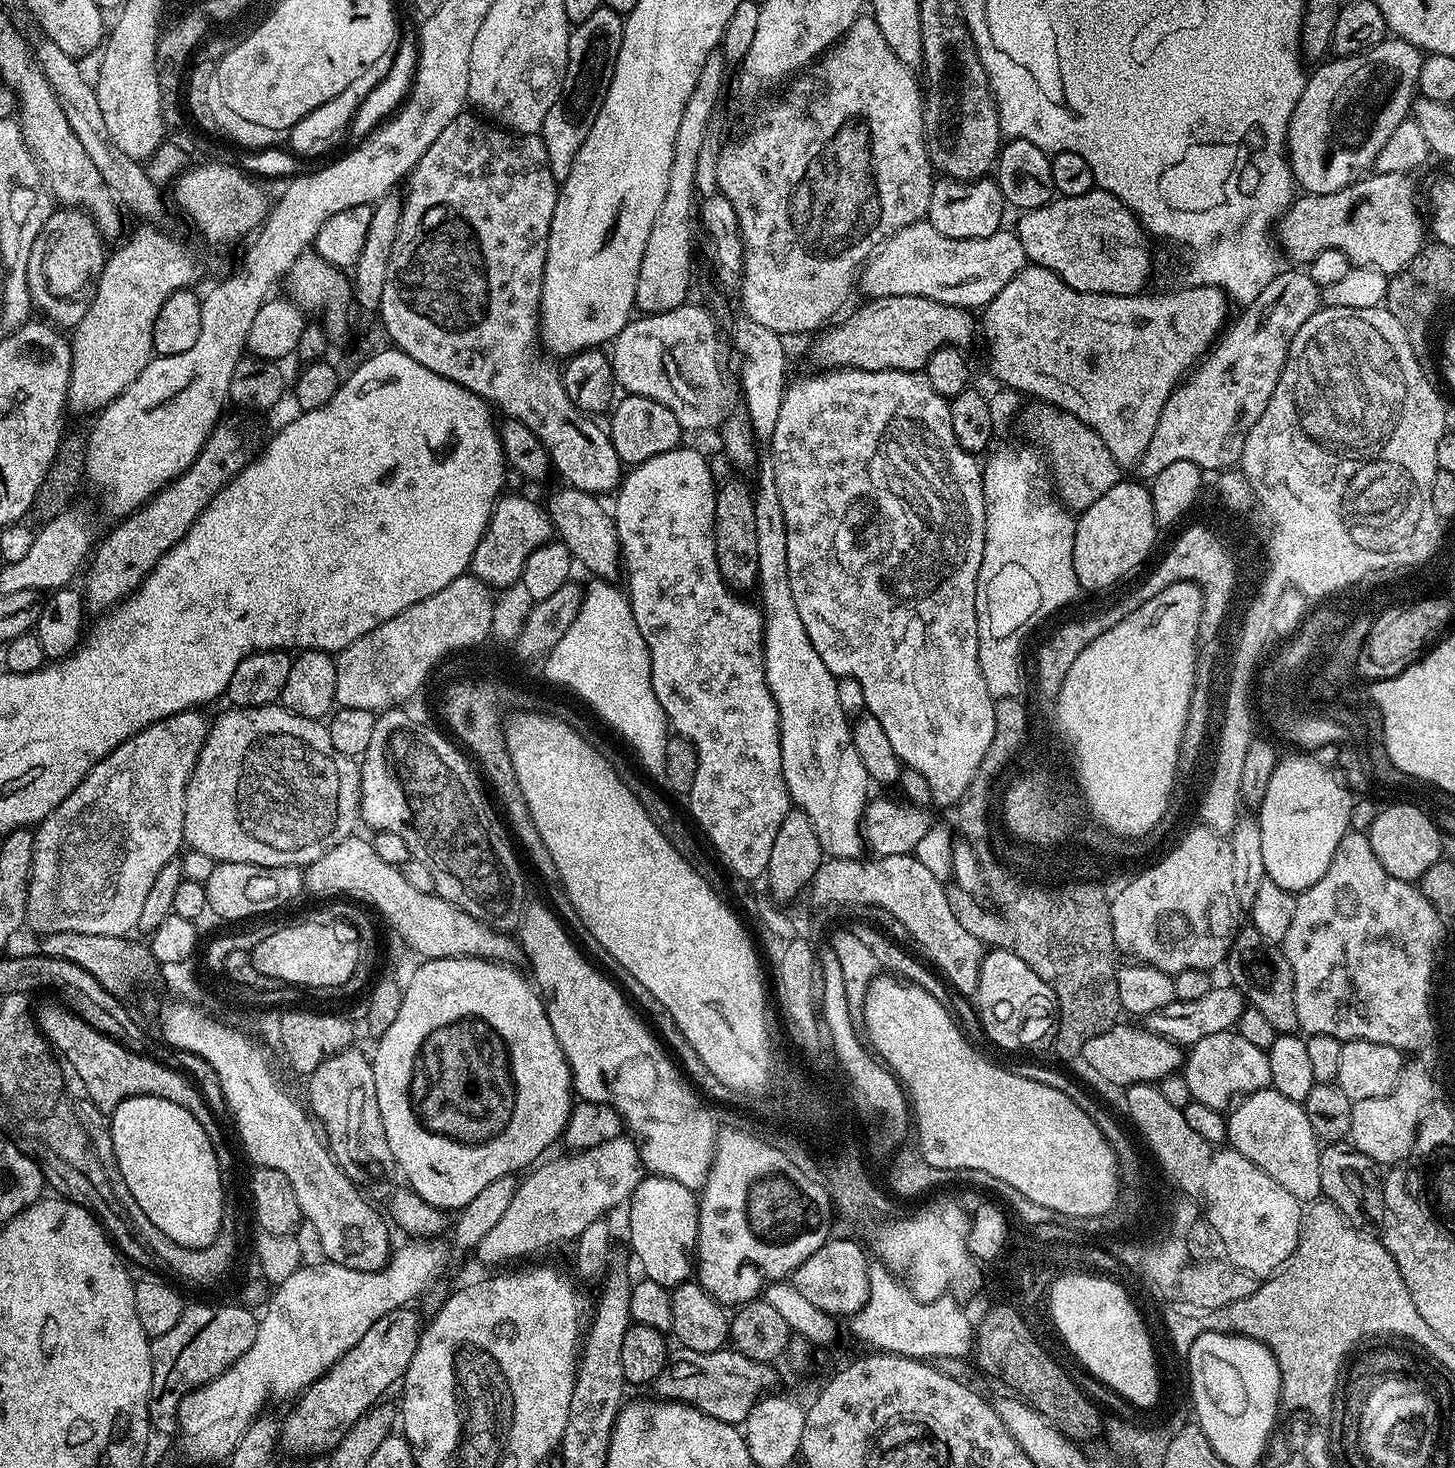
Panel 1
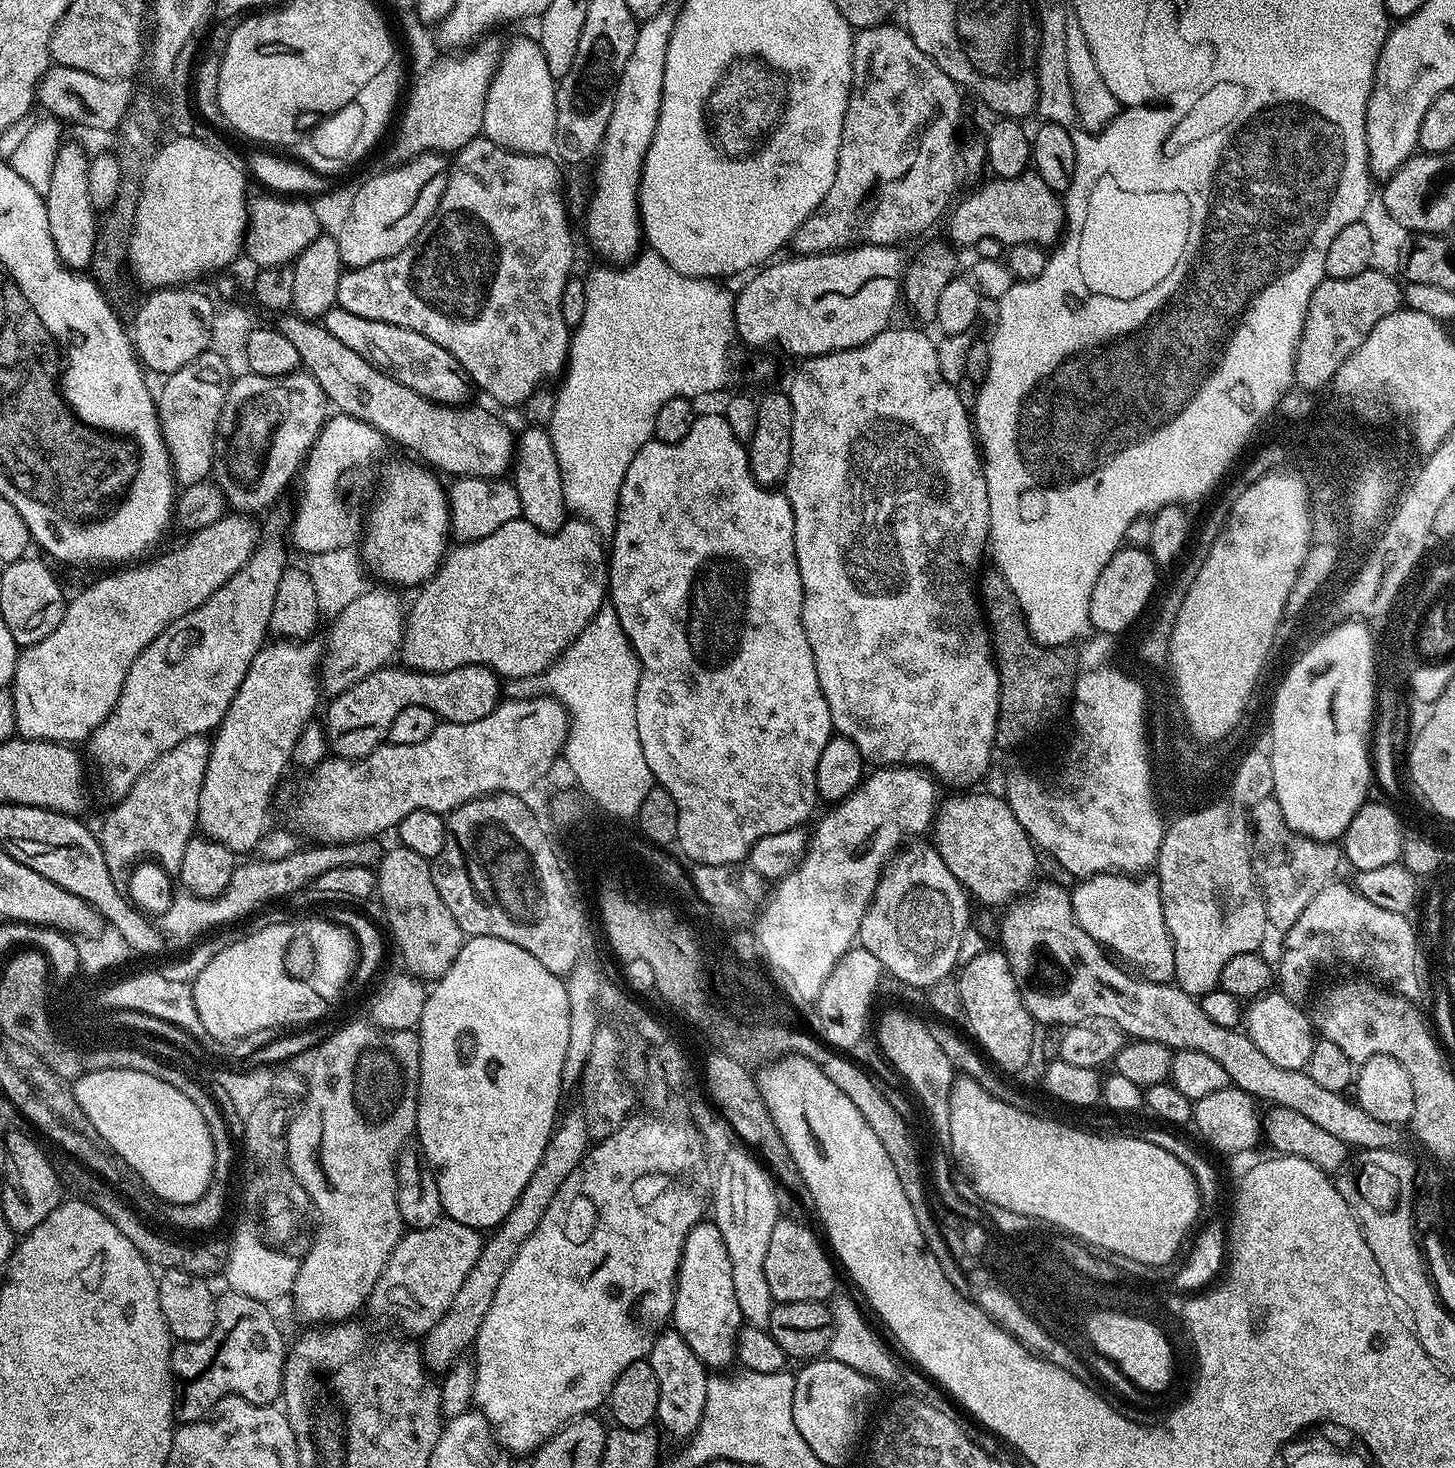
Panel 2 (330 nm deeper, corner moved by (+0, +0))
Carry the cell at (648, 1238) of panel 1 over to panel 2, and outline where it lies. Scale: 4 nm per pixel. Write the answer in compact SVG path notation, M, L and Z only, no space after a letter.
M711 1219L701 1220L686 1234L686 1242L680 1255L680 1269L676 1272L676 1293L670 1324L675 1332L686 1338L686 1346L690 1346L690 1350L694 1350L694 1354L698 1354L700 1361L709 1369L724 1370L728 1363L733 1363L742 1317L738 1310L738 1298L734 1298L734 1274L730 1271L730 1254L726 1254L722 1230L718 1230Z

